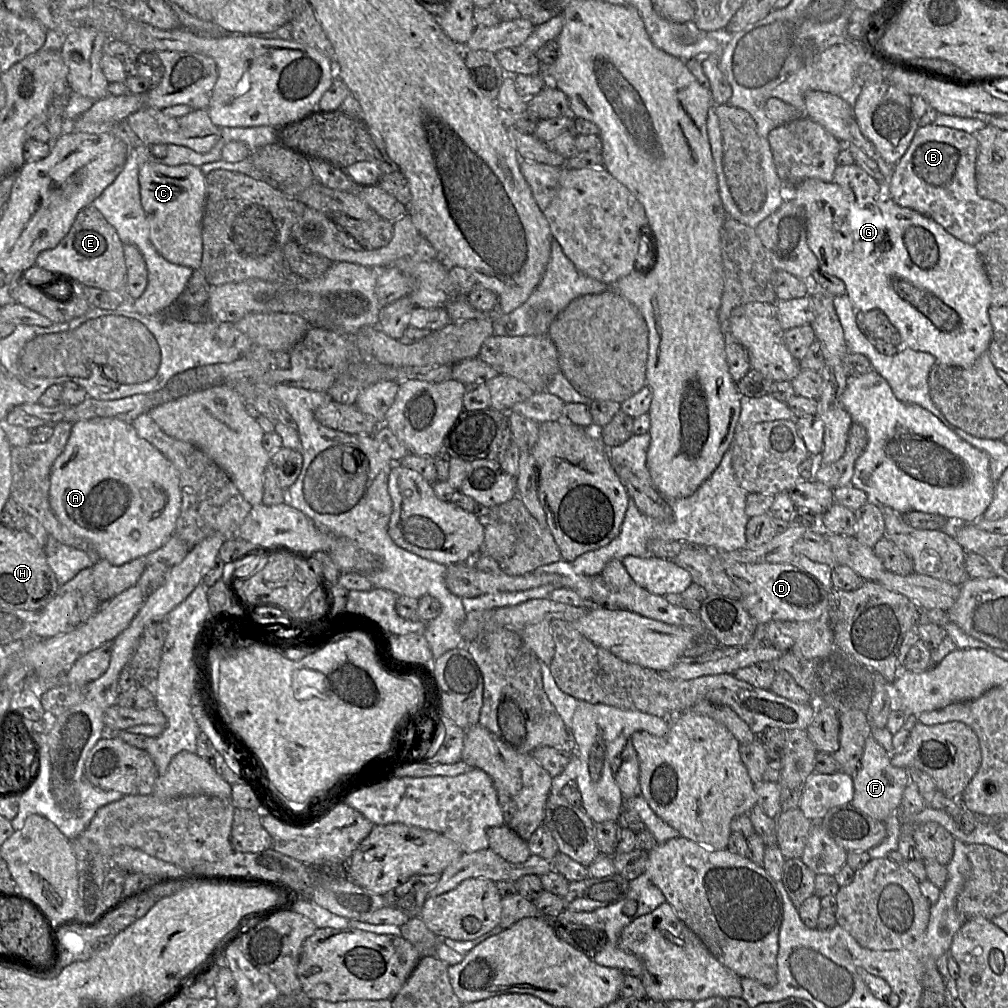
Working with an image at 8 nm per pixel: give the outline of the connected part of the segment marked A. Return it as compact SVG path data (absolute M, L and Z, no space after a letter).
M118 418L73 423L65 448L50 471L50 506L57 519L115 566L146 557L163 546L175 532L181 501L179 474L173 463L141 438L132 423Z

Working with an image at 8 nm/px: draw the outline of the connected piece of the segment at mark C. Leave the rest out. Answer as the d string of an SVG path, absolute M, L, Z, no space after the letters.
M144 163L139 170L140 199L149 223L149 238L167 261L198 270L203 253L202 221L206 202L205 175L191 164Z

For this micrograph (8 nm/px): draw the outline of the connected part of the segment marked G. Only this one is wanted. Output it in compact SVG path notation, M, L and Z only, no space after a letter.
M871 178L864 180L866 184L860 181L850 181L849 193L845 193L842 187L835 182L824 182L819 179L806 179L796 186L788 187L788 197L793 198L805 209L807 217L807 244L816 256L819 268L844 282L846 294L856 312L869 311L871 309L879 309L884 312L898 330L903 347L930 353L936 358L937 363L970 367L982 354L987 353L992 339L992 325L988 313L991 307L991 285L977 249L975 246L962 242L948 233L933 219L915 210L898 205L888 192L888 183L885 183L884 186L880 185L876 180L873 181Z

